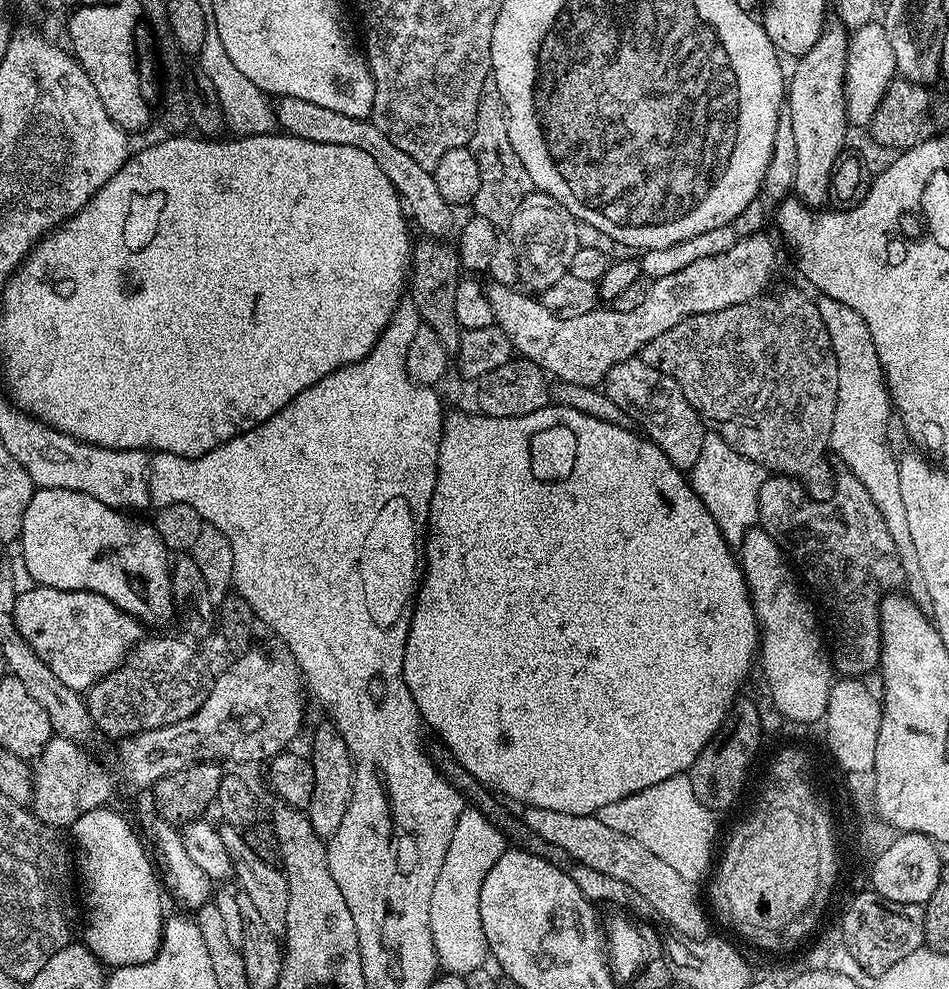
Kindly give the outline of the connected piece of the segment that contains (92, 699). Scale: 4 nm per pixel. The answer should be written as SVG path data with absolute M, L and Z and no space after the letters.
M152 636L149 640L141 639L116 671L88 689L86 703L92 723L99 731L101 728L108 736L123 738L190 718L207 698L208 689L206 680L204 684L204 668L186 641Z

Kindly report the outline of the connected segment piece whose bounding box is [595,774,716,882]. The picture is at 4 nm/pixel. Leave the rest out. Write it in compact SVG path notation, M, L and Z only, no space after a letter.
M686 774L666 778L666 782L646 786L644 790L638 790L626 798L618 798L618 802L609 802L595 815L605 826L610 826L610 830L618 830L618 834L626 834L634 838L634 842L646 846L646 850L650 850L654 858L662 858L666 866L678 870L678 874L682 874L682 878L687 880L699 881L699 876L707 870L708 863L712 860L712 847L716 844L716 820L712 817L715 815L713 809L698 802L698 797L694 795L694 786Z

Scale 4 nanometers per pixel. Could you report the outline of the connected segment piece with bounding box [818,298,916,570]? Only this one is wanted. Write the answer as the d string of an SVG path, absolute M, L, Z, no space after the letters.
M827 298L821 299L818 305L838 362L837 408L834 414L834 430L830 434L831 451L835 455L837 452L844 463L841 465L847 471L853 472L858 482L862 482L862 486L866 486L874 506L878 506L878 514L882 514L882 522L886 522L886 530L890 530L890 538L894 538L900 563L905 569L915 569L914 541L910 538L910 525L906 523L906 506L902 506L902 490L898 486L900 462L897 453L892 453L892 448L888 445L888 419L894 416L894 405L892 397L888 394L888 383L884 381L882 362L878 362L878 350L874 350L874 338L870 338L866 322L858 313L850 310L850 306Z

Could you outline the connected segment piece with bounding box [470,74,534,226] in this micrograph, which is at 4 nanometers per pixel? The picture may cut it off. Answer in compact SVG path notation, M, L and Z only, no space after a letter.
M489 74L482 86L482 94L478 98L478 118L474 122L470 147L474 158L478 158L478 170L482 173L482 183L478 186L478 194L472 199L471 207L475 215L486 218L486 222L497 226L508 226L518 206L533 192L532 179L526 166L522 166L522 158L514 150L510 142L508 115L502 102L502 94L496 85L495 76Z

